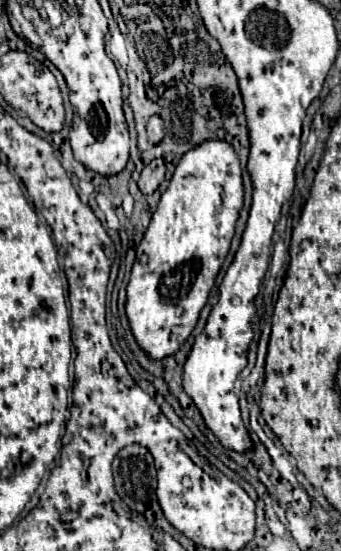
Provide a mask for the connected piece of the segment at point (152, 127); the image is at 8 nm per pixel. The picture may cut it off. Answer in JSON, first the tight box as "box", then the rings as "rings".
{"box":[147,116,163,144],"rings":[[[151,116],[147,122],[147,138],[151,144],[159,144],[163,140],[163,120],[159,116]]]}

